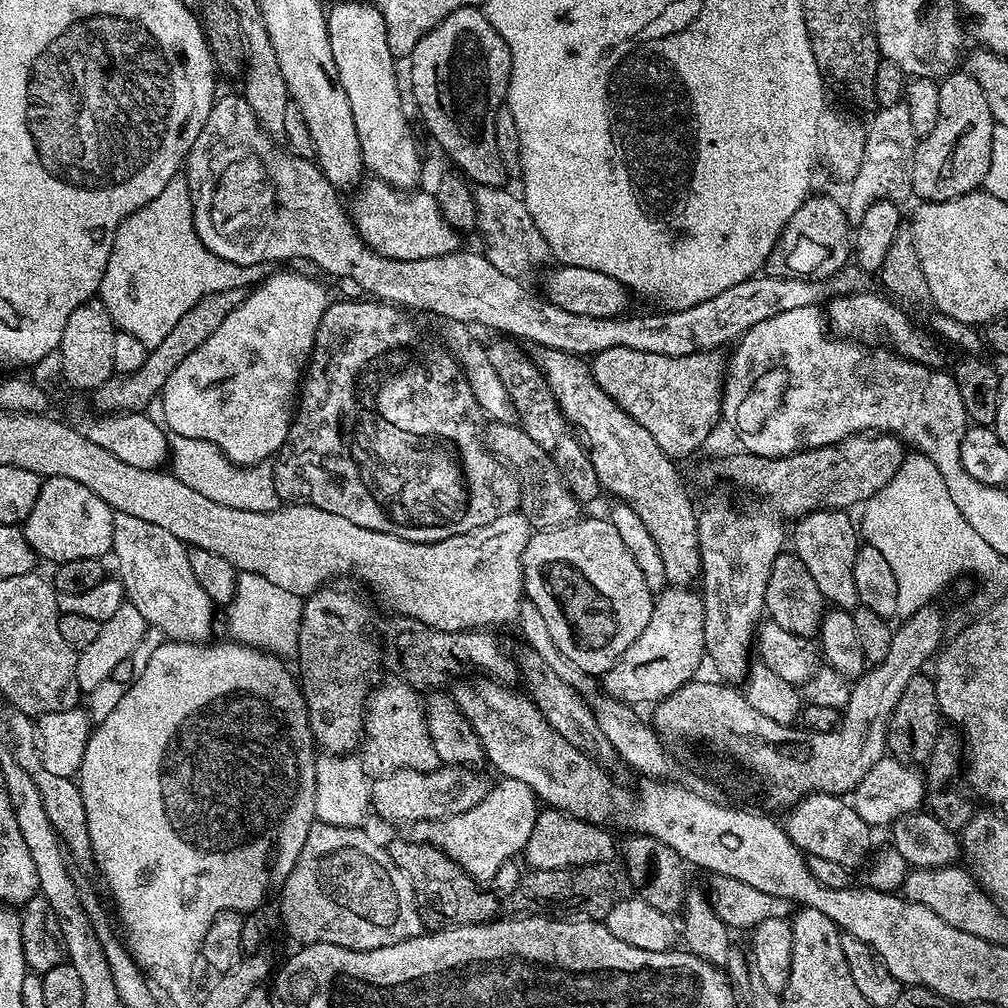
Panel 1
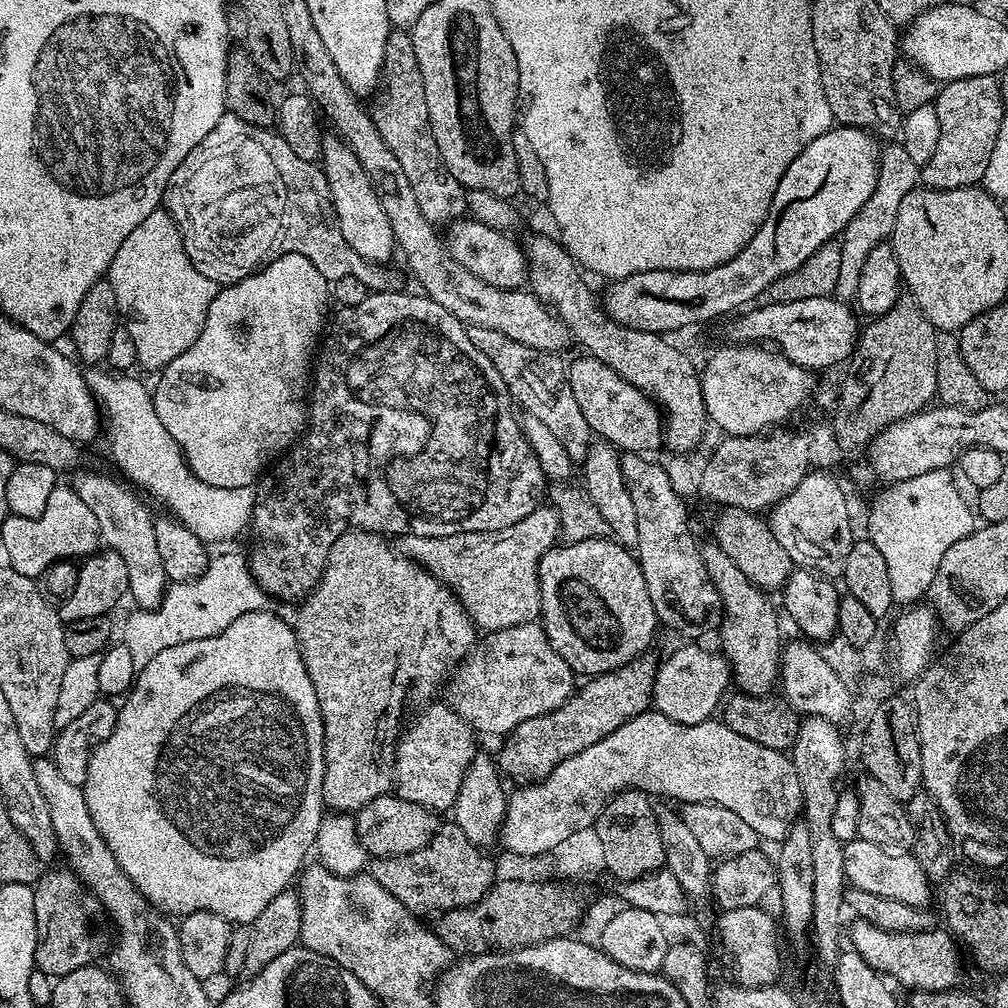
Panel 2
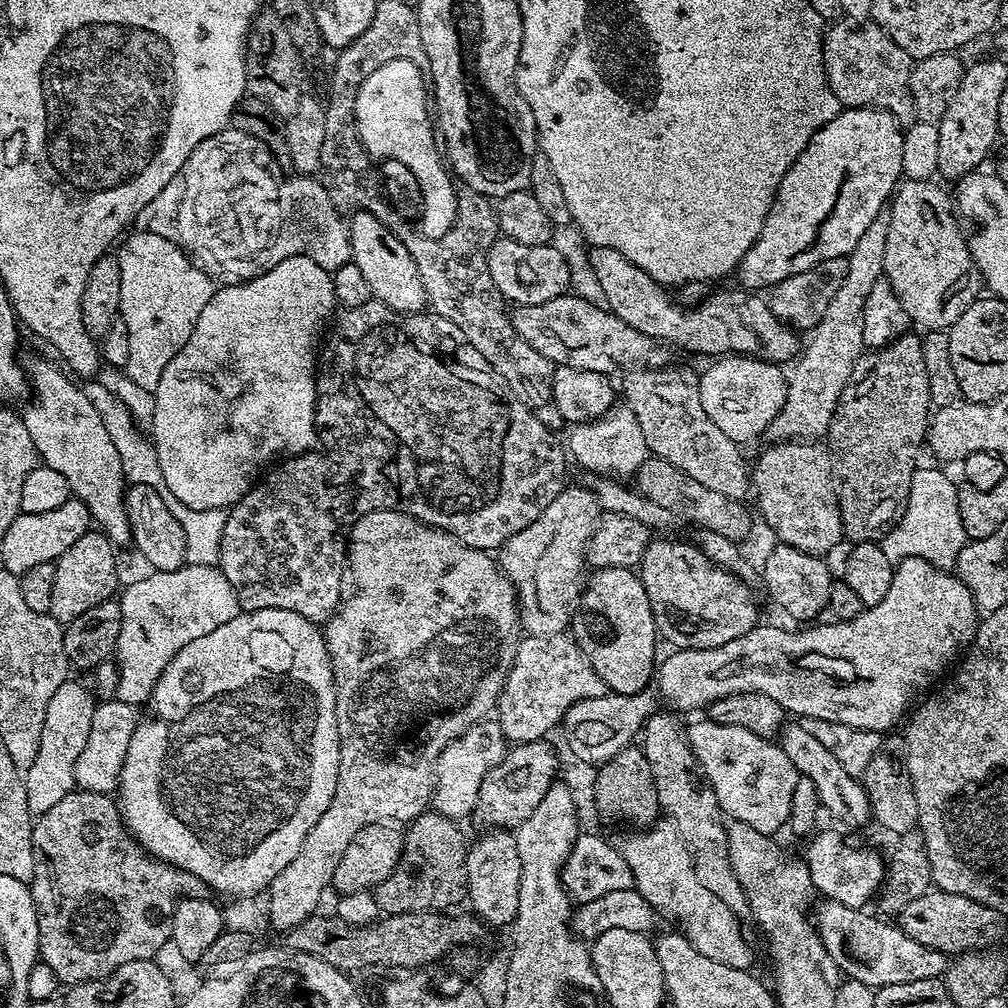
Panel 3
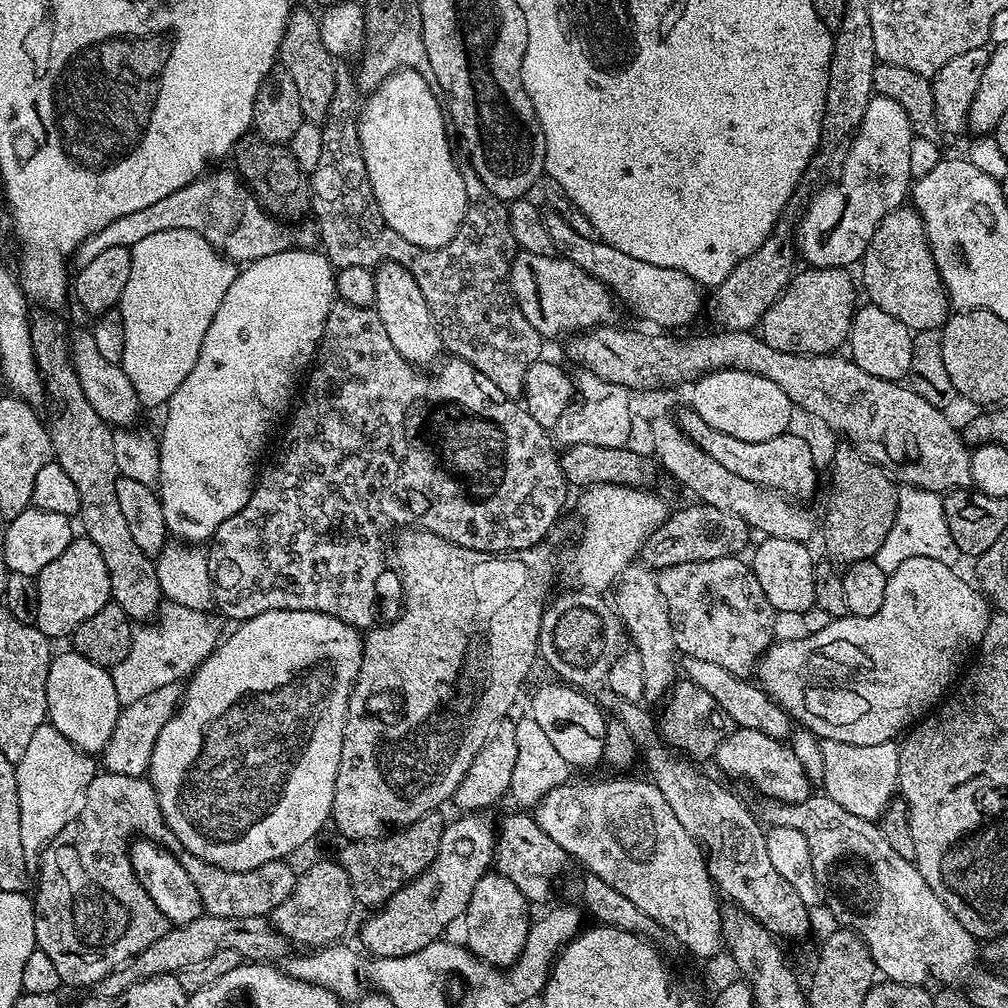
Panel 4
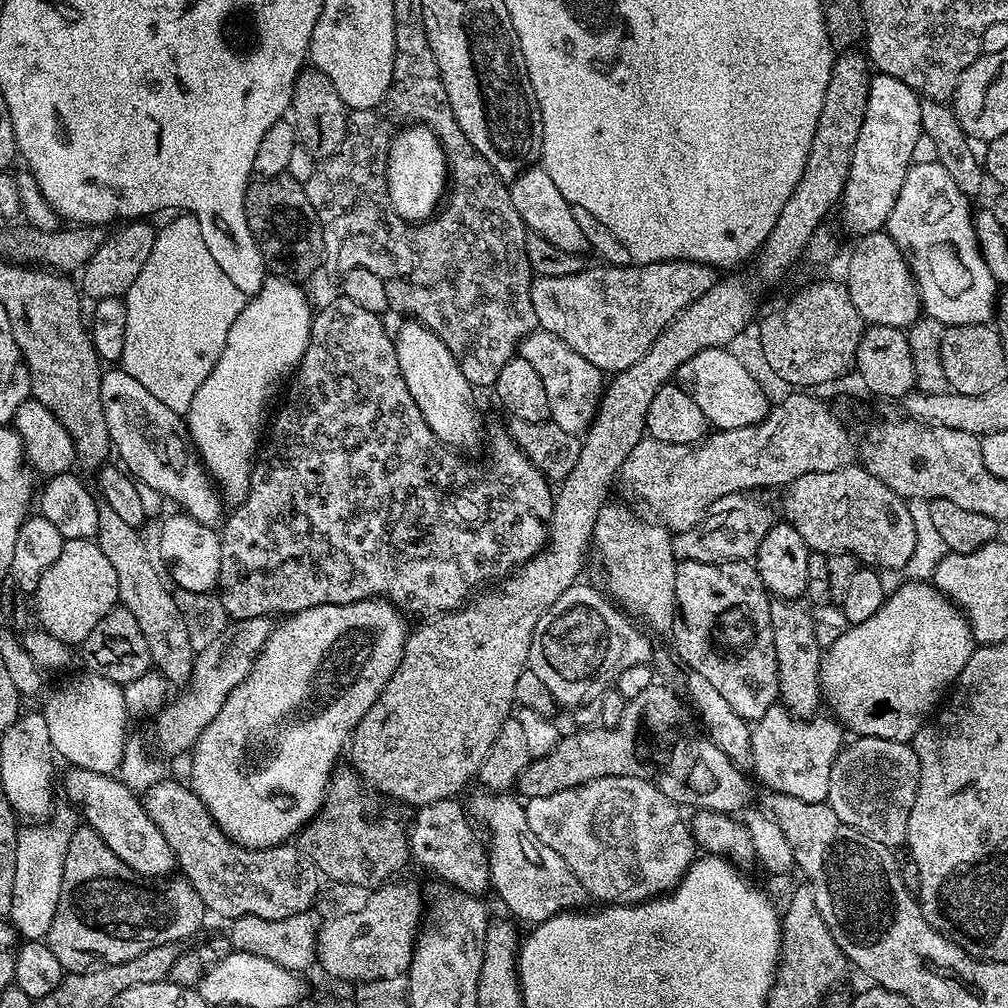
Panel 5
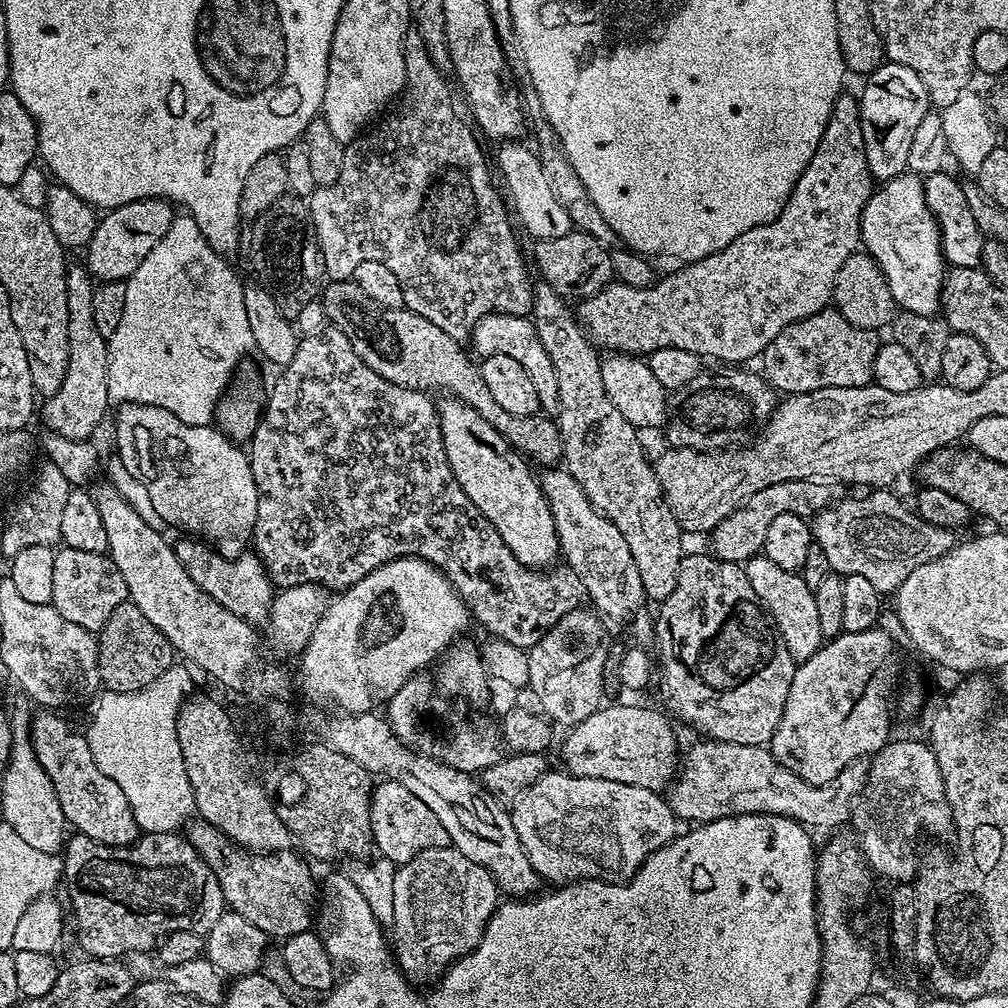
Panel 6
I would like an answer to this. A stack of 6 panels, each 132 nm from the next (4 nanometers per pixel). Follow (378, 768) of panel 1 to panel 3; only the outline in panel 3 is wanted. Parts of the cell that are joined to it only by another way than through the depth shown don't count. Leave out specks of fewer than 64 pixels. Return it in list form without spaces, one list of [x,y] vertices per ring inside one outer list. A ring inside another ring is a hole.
[[[485,718],[470,726],[470,730],[450,742],[450,746],[446,746],[438,758],[431,807],[445,818],[457,822],[463,821],[463,816],[471,817],[476,811],[478,790],[482,790],[482,778],[486,778],[486,774],[490,774],[490,770],[502,762],[505,751],[504,732],[495,719]]]

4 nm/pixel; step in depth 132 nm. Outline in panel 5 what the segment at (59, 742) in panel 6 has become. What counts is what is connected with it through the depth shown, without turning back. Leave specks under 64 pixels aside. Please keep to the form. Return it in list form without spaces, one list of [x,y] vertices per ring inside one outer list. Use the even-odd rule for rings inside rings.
[[[69,767],[67,771],[64,780],[68,783],[68,792],[76,799],[75,807],[84,808],[87,827],[92,828],[98,838],[102,838],[102,842],[106,842],[106,846],[110,846],[110,850],[130,866],[130,870],[149,878],[168,878],[177,871],[174,852],[133,789],[115,775],[76,767]]]

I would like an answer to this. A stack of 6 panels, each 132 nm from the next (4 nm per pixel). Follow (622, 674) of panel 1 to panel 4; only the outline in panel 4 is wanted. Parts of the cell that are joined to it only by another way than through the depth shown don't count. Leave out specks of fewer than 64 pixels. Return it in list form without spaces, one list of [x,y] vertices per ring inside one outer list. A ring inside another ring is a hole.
[[[464,814],[461,820],[447,825],[440,839],[440,856],[416,879],[399,888],[383,907],[359,929],[363,947],[373,952],[373,957],[402,958],[430,946],[441,939],[452,923],[459,921],[468,909],[470,894],[474,894],[476,881],[489,871],[494,860],[497,833],[494,824],[484,814]]]

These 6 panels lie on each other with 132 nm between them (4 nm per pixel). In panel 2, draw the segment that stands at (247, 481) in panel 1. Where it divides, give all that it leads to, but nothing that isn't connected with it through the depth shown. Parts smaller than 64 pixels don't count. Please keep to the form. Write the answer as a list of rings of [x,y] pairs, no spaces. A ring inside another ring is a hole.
[[[108,370],[85,371],[84,381],[100,405],[107,427],[112,427],[108,432],[112,460],[133,485],[141,484],[150,495],[165,500],[180,523],[209,546],[230,540],[249,527],[256,501],[253,487],[211,488],[202,483],[188,469],[178,442],[170,438],[166,426],[158,419],[149,385],[147,388],[132,374],[113,374]]]

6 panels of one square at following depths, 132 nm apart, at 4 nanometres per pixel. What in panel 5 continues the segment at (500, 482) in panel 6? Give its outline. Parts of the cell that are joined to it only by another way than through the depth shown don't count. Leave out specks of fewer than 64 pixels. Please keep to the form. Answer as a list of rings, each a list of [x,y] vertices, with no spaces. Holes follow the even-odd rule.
[[[415,318],[408,321],[394,332],[394,343],[398,354],[398,366],[410,390],[410,398],[422,410],[422,418],[430,426],[441,445],[449,449],[472,448],[480,440],[480,416],[476,413],[476,400],[472,383],[462,374],[454,354],[424,324]]]

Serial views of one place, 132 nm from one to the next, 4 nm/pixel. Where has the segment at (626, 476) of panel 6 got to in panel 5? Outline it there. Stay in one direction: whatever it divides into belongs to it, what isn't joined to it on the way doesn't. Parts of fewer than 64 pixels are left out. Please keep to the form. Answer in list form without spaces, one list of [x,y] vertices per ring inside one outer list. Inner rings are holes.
[[[605,502],[602,510],[598,510],[598,522],[594,522],[592,535],[595,551],[600,551],[600,556],[604,559],[604,572],[608,575],[608,588],[612,591],[611,599],[633,617],[641,616],[656,631],[671,633],[676,622],[676,566],[678,563],[672,549],[673,533],[655,519],[643,520],[634,509],[627,508],[624,504],[612,503]]]

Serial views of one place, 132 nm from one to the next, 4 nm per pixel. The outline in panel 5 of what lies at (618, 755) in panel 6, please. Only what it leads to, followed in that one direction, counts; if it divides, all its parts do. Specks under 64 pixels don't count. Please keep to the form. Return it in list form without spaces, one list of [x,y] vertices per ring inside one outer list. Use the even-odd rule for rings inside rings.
[[[707,738],[701,740],[680,740],[668,752],[668,761],[664,764],[664,769],[660,772],[660,777],[655,777],[656,787],[666,794],[678,806],[690,808],[689,810],[706,809],[708,811],[736,814],[736,811],[748,800],[748,780],[743,776],[741,769],[722,750],[718,750],[712,745],[712,741]]]

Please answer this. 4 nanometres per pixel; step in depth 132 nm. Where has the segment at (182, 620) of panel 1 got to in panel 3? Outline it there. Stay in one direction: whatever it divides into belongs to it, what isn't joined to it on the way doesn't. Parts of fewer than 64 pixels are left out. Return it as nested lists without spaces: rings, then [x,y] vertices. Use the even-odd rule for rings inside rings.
[[[39,354],[33,357],[24,364],[31,392],[30,399],[23,405],[22,415],[26,430],[30,430],[30,438],[34,438],[37,457],[43,467],[58,470],[58,474],[66,478],[72,496],[88,507],[95,527],[113,546],[131,545],[132,518],[129,505],[124,505],[126,481],[122,458],[118,458],[118,450],[98,410],[94,410],[94,402],[90,402],[87,391],[79,388],[75,384],[77,381],[63,367],[59,368],[59,363],[45,360]]]

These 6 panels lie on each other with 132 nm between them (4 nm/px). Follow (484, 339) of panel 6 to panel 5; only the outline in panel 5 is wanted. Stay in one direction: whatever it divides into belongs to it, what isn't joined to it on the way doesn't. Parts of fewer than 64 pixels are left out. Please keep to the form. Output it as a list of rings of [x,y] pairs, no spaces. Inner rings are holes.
[[[543,330],[531,332],[518,349],[518,355],[530,362],[546,386],[546,398],[550,402],[550,420],[557,423],[562,430],[583,433],[588,425],[596,419],[596,410],[600,407],[600,398],[606,387],[605,373],[595,368],[582,354],[570,350],[562,338]]]

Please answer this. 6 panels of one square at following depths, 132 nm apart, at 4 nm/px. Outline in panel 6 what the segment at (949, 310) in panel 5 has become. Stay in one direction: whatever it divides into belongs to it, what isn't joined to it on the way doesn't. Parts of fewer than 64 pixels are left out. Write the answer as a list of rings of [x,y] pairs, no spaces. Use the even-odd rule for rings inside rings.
[[[905,174],[885,180],[873,191],[860,219],[860,242],[863,251],[874,258],[874,262],[882,270],[886,282],[890,286],[890,294],[894,298],[897,309],[914,314],[937,315],[941,311],[940,291],[944,289],[946,261],[940,249],[940,227],[926,206],[924,180],[921,177]]]

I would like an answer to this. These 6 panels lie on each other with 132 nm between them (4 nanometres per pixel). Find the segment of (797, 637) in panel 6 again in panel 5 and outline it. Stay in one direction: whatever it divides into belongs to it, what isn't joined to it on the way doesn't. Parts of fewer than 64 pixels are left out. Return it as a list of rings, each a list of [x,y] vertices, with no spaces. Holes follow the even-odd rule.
[[[773,599],[770,603],[770,622],[774,634],[774,654],[778,658],[779,701],[795,720],[809,720],[817,715],[822,702],[820,691],[820,657],[822,644],[816,637],[812,616],[795,600]]]

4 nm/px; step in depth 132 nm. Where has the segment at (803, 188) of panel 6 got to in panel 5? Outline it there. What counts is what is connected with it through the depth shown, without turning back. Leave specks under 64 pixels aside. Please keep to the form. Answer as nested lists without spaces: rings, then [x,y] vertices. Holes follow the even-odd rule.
[[[663,260],[653,264],[625,264],[605,263],[604,268],[585,266],[578,274],[566,274],[562,278],[536,276],[532,281],[530,302],[534,302],[534,314],[537,325],[543,331],[554,334],[570,346],[586,362],[599,368],[605,374],[615,374],[634,366],[638,358],[654,346],[654,342],[670,326],[670,322],[690,302],[706,294],[718,280],[717,273],[707,264],[699,264],[693,260]]]

